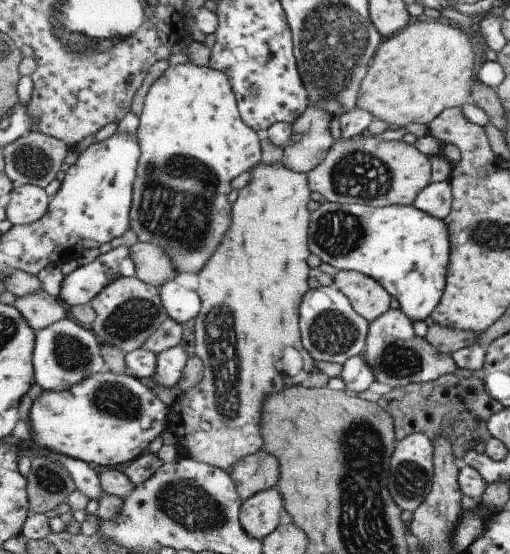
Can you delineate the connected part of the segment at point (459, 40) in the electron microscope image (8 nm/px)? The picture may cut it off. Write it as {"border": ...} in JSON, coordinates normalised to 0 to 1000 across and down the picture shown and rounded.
{"border":[[[812,34],[798,51],[786,52],[775,65],[753,72],[722,125],[722,137],[706,157],[706,181],[700,195],[731,204],[735,215],[757,218],[765,226],[798,229],[808,222],[841,226],[876,195],[904,195],[924,182],[931,121],[935,114],[931,78],[920,60],[900,49],[884,49],[880,42],[865,42],[849,34]]]}

